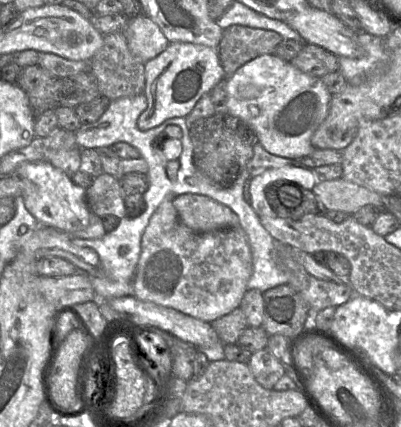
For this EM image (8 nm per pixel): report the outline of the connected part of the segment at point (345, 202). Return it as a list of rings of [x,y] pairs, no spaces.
[[[343,177],[319,181],[312,191],[325,211],[341,211],[352,215],[366,205],[384,209],[384,198],[381,195],[347,181]]]

